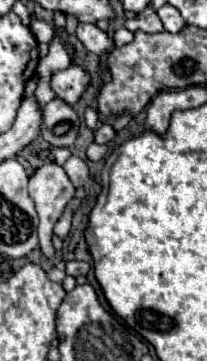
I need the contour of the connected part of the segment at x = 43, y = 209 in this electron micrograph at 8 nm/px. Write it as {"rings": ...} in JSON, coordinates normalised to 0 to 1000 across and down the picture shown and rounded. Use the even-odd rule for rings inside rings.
{"rings":[[[217,449],[140,493],[140,537],[150,537],[169,576],[179,576],[179,593],[188,593],[188,681],[198,681],[198,698],[217,715],[266,715],[266,693],[256,693],[256,670],[246,670],[256,626],[295,604],[324,560],[362,543],[362,515],[343,510],[304,460],[285,460],[275,449]]]}

